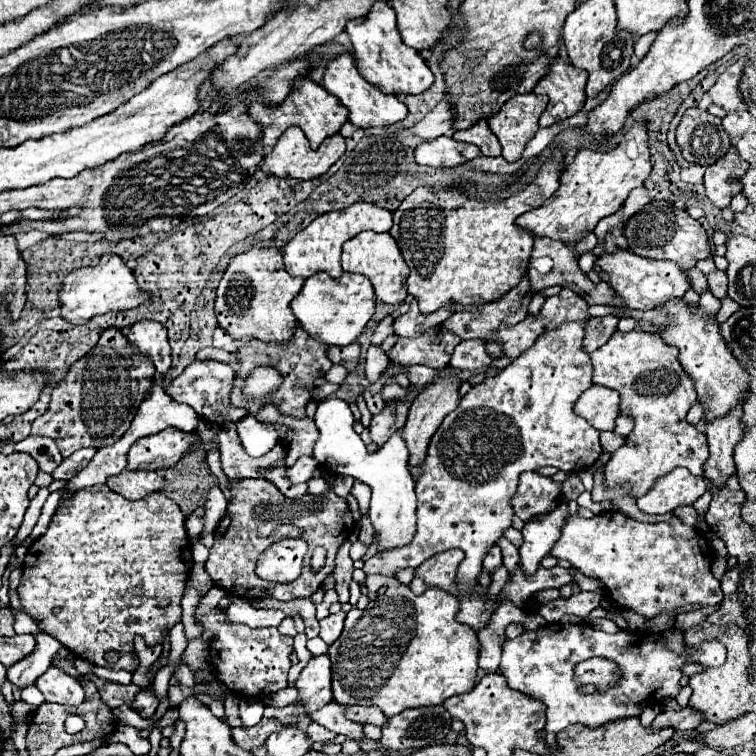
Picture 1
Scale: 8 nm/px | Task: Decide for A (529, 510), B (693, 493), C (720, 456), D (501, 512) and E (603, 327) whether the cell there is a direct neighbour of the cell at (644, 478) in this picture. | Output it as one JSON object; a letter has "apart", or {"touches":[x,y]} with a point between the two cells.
{"A":"apart","B":{"touches":[668,474]},"C":{"touches":[708,453]},"D":{"touches":[592,368]},"E":{"touches":[604,344]}}

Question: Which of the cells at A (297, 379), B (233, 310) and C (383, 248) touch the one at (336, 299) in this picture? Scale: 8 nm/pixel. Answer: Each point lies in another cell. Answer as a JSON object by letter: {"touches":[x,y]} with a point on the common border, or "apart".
{"A":{"touches":[312,336]},"B":{"touches":[291,301]},"C":{"touches":[367,278]}}

